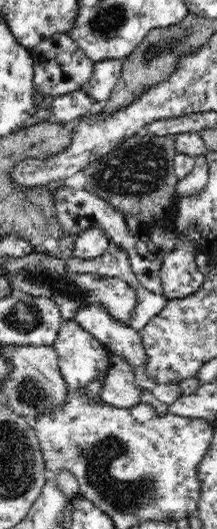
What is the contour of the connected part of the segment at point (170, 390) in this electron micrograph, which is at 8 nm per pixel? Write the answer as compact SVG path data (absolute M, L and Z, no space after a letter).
M93 302L88 306L81 306L75 312L75 321L80 323L84 330L90 332L90 334L94 335L94 337L99 340L109 356L118 355L128 362L132 367L135 383L138 386L152 391L158 400L167 403L168 405L181 396L180 389L178 389L178 383L158 384L153 376L147 374L145 365L146 349L144 349L144 345L142 344L141 333L125 322L112 319L112 315L110 315L100 303Z

